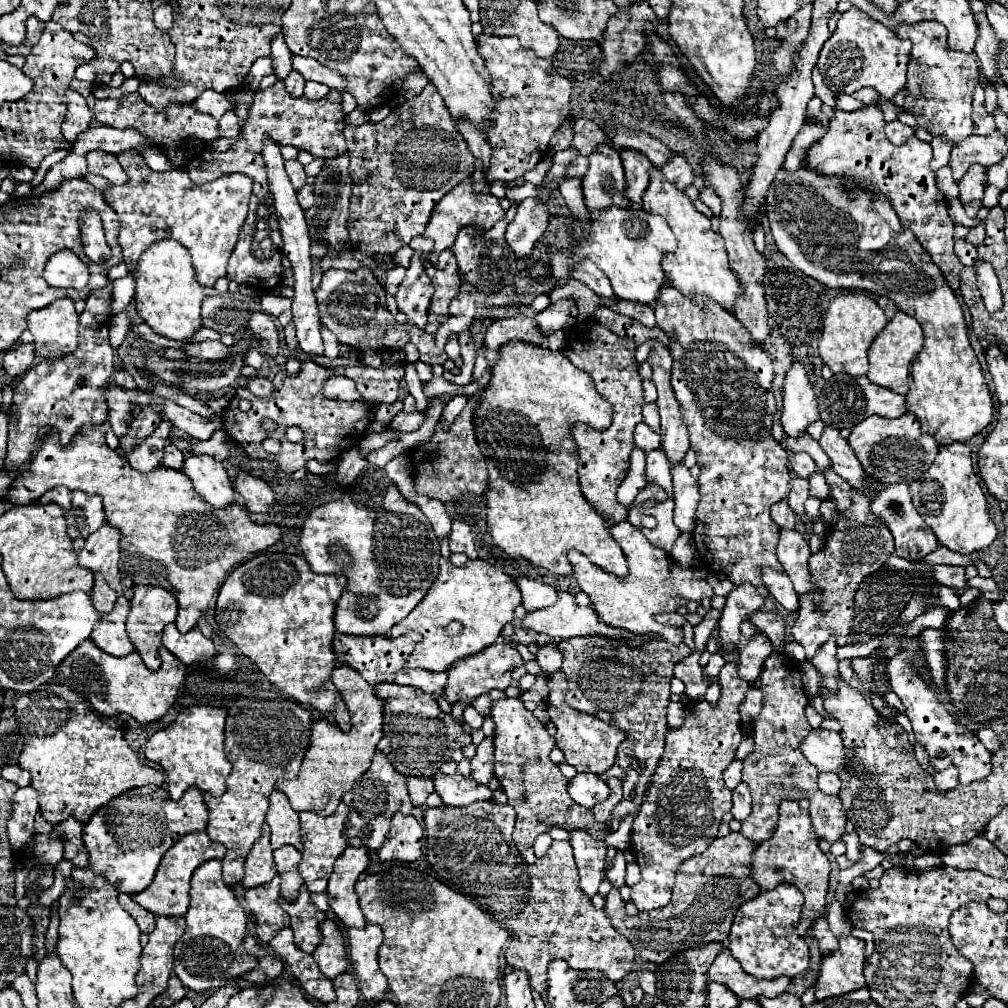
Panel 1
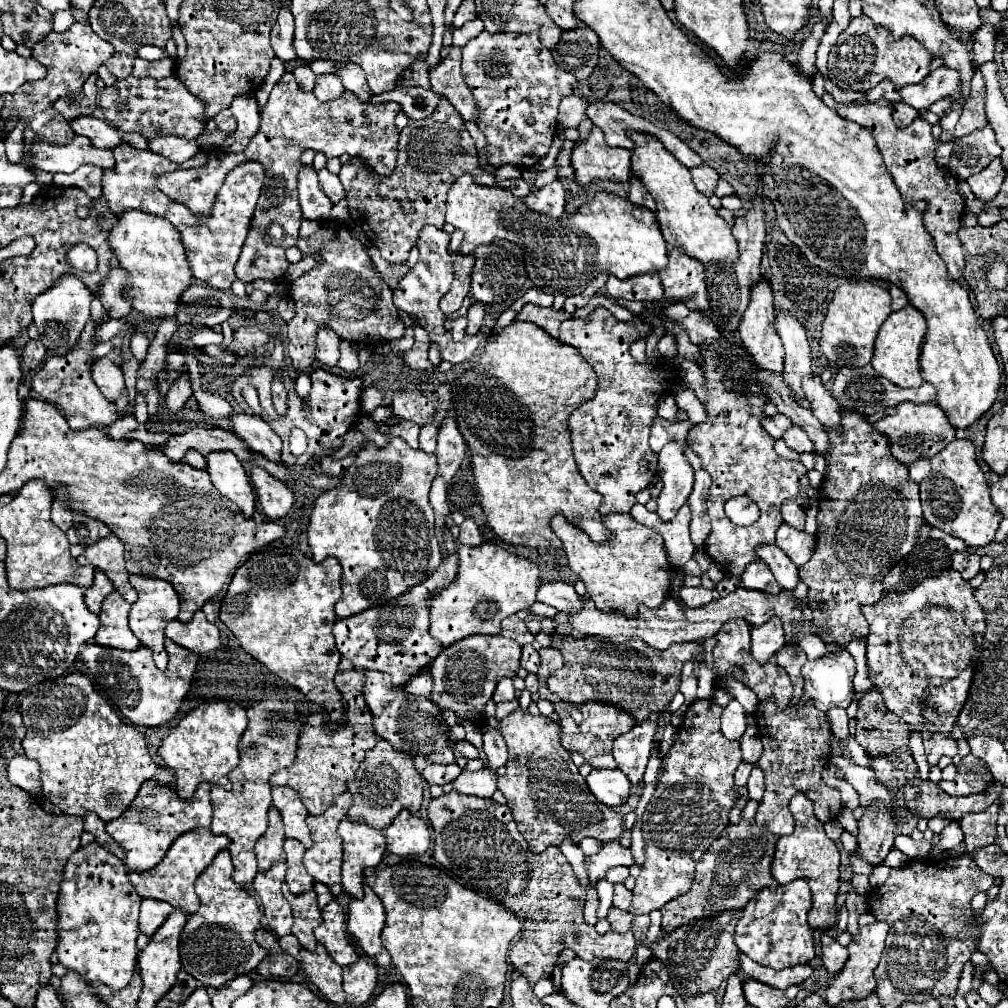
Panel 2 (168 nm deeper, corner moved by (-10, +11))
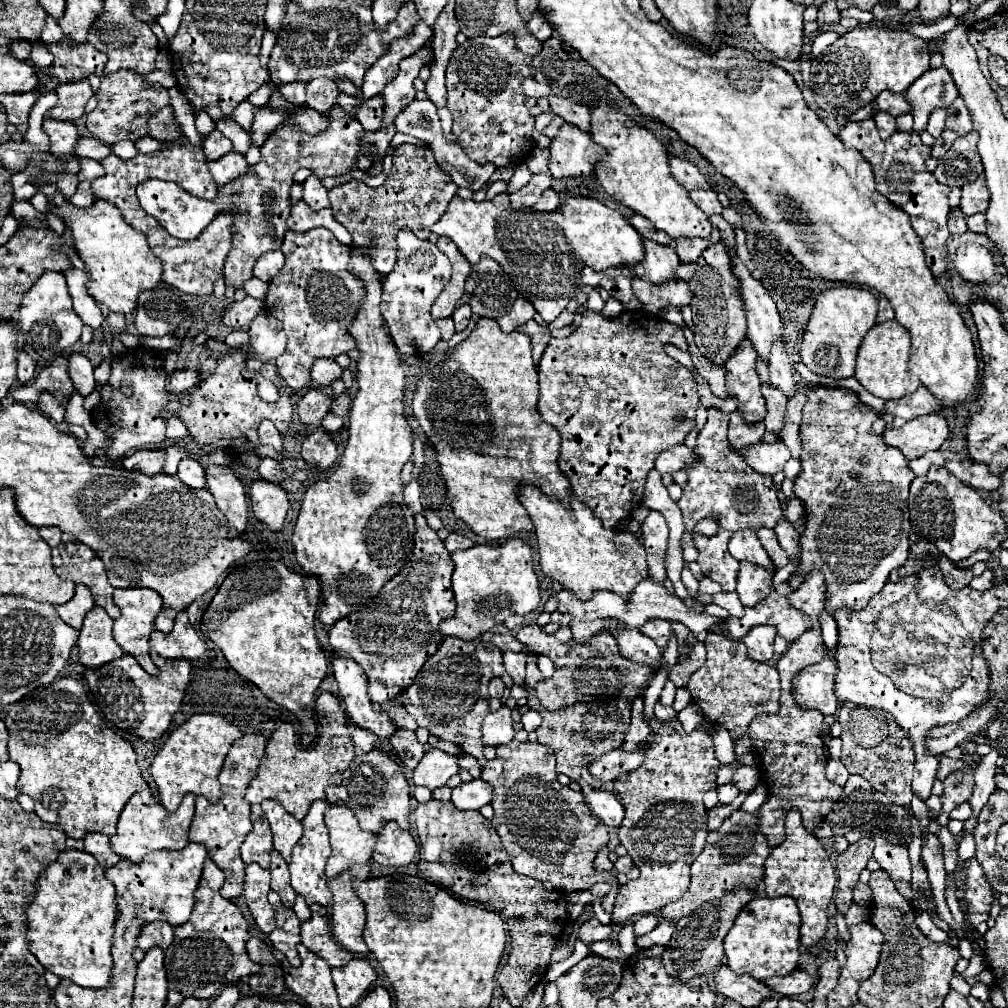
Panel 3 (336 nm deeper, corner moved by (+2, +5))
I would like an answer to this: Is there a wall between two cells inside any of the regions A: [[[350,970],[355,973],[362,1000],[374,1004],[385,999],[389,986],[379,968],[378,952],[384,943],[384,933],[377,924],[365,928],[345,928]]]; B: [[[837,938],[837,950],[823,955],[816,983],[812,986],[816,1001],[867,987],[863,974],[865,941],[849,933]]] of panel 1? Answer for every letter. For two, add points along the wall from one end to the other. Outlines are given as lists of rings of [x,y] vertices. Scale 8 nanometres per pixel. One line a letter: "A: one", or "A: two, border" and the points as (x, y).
A: one
B: one

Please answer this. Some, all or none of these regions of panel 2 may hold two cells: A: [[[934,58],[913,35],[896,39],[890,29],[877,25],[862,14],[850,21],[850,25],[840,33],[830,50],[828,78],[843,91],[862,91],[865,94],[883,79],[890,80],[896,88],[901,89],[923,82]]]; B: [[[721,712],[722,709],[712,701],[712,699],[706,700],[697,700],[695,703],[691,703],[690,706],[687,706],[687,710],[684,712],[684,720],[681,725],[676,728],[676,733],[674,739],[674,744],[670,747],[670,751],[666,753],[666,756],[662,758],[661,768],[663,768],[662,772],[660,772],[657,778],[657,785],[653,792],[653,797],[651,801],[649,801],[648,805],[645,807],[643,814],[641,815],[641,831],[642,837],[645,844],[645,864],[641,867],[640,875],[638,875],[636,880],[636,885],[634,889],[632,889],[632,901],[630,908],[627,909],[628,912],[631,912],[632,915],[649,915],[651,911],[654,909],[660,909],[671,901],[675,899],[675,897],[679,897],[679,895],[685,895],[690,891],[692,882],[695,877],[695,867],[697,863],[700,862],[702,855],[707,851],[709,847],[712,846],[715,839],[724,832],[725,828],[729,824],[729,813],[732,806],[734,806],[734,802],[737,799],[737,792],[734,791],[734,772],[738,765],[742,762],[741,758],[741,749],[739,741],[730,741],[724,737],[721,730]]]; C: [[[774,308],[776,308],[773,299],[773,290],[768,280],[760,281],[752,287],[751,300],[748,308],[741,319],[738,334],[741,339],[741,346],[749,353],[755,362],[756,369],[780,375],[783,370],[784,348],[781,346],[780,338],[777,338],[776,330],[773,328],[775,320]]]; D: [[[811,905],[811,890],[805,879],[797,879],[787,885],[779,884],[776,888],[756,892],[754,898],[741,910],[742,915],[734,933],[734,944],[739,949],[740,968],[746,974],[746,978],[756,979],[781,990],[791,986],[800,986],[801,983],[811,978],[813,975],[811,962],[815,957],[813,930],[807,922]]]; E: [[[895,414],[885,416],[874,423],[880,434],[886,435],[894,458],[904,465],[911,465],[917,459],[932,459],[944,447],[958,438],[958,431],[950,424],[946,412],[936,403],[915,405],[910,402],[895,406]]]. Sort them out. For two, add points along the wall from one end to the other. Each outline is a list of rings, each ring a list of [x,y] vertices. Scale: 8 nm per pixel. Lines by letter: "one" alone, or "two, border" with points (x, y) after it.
A: one
B: one
C: one
D: two, border (739, 953), (741, 952), (755, 962), (776, 970), (794, 965), (810, 964)
E: one

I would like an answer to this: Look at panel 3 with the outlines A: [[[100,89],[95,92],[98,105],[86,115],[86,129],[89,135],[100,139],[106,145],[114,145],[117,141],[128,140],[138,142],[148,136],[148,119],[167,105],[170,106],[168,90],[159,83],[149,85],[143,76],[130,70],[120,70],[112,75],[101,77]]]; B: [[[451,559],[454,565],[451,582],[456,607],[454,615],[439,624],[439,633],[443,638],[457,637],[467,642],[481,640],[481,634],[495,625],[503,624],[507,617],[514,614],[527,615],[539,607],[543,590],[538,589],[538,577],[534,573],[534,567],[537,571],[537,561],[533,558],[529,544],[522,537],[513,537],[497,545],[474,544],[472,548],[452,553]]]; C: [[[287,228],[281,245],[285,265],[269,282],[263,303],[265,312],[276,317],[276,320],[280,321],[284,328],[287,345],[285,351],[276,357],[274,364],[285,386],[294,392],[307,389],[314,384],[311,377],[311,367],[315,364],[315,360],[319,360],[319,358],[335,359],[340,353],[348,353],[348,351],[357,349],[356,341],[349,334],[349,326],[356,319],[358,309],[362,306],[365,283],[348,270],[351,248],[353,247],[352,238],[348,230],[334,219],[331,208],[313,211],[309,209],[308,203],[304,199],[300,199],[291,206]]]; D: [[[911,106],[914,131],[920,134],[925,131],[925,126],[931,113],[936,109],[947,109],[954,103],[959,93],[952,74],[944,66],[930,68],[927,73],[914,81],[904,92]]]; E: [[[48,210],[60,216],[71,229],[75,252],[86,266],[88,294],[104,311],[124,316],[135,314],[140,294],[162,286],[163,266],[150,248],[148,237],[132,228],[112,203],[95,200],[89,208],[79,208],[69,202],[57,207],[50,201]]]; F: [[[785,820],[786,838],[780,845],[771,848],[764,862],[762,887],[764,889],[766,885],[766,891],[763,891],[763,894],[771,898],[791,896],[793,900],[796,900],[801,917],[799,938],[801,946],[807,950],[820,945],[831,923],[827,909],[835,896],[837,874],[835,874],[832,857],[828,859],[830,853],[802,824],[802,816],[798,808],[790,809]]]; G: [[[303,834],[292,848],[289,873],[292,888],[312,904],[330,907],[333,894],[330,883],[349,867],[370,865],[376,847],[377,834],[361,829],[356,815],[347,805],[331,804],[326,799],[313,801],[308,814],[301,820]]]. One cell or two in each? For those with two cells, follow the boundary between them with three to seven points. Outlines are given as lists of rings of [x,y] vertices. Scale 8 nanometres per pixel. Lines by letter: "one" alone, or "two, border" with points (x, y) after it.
A: one
B: one
C: two, border (288, 229), (304, 232), (310, 228), (325, 227), (340, 241), (351, 247)
D: one
E: one
F: one
G: two, border (331, 804), (324, 813), (324, 824), (328, 832), (330, 845), (324, 872), (331, 881)

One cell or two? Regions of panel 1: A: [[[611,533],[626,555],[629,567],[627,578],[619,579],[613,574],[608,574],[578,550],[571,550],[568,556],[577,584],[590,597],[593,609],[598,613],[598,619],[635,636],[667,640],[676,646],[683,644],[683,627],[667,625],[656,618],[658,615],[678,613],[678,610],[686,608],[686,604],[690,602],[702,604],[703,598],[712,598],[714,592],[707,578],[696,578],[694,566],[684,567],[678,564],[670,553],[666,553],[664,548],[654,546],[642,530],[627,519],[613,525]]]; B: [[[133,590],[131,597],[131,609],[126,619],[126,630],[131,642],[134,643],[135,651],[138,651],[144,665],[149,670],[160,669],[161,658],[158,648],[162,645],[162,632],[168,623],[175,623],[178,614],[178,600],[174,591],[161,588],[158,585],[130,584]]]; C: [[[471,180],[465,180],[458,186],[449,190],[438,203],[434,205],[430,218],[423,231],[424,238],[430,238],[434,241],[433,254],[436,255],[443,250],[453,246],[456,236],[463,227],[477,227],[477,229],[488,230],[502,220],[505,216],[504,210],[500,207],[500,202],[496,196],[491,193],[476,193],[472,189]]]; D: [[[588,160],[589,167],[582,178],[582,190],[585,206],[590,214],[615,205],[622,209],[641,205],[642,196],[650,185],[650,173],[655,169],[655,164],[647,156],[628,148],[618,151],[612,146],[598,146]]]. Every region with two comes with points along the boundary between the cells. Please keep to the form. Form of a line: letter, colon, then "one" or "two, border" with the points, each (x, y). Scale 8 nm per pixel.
A: one
B: one
C: one
D: two, border (619, 151), (618, 155), (625, 175), (625, 195), (634, 205)

